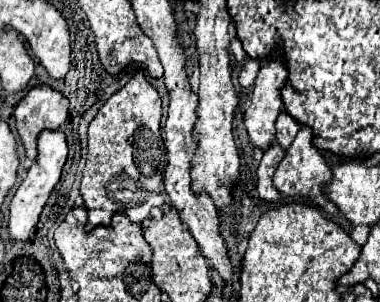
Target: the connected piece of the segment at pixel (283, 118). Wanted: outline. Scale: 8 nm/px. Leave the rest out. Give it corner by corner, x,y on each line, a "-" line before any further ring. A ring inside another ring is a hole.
283,110
283,112
279,114
279,118
277,118
277,136
275,136
275,140
287,150
297,132
299,132
299,122
293,120
293,118

